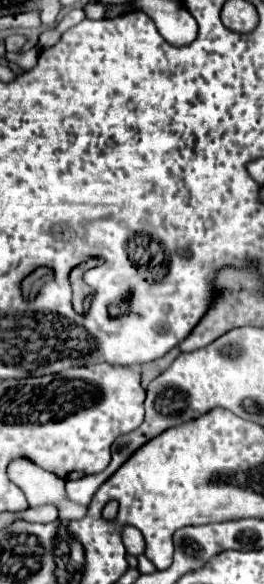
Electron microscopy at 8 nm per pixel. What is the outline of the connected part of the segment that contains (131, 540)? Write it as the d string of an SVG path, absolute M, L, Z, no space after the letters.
M124 527L122 531L122 537L124 537L124 545L126 545L126 551L134 557L140 557L146 549L146 543L144 543L144 537L140 535L138 529L134 527Z

